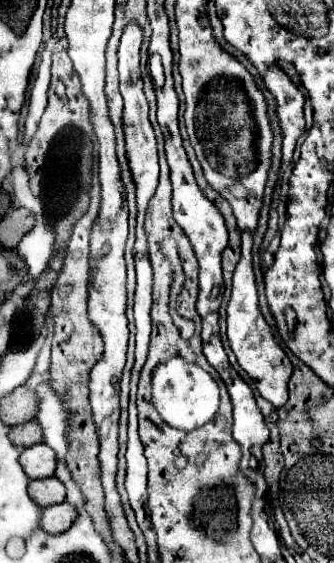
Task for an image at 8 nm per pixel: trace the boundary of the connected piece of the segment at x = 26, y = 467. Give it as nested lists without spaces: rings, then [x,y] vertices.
[[[45,443],[23,449],[19,463],[29,479],[45,479],[55,473],[55,453]]]

